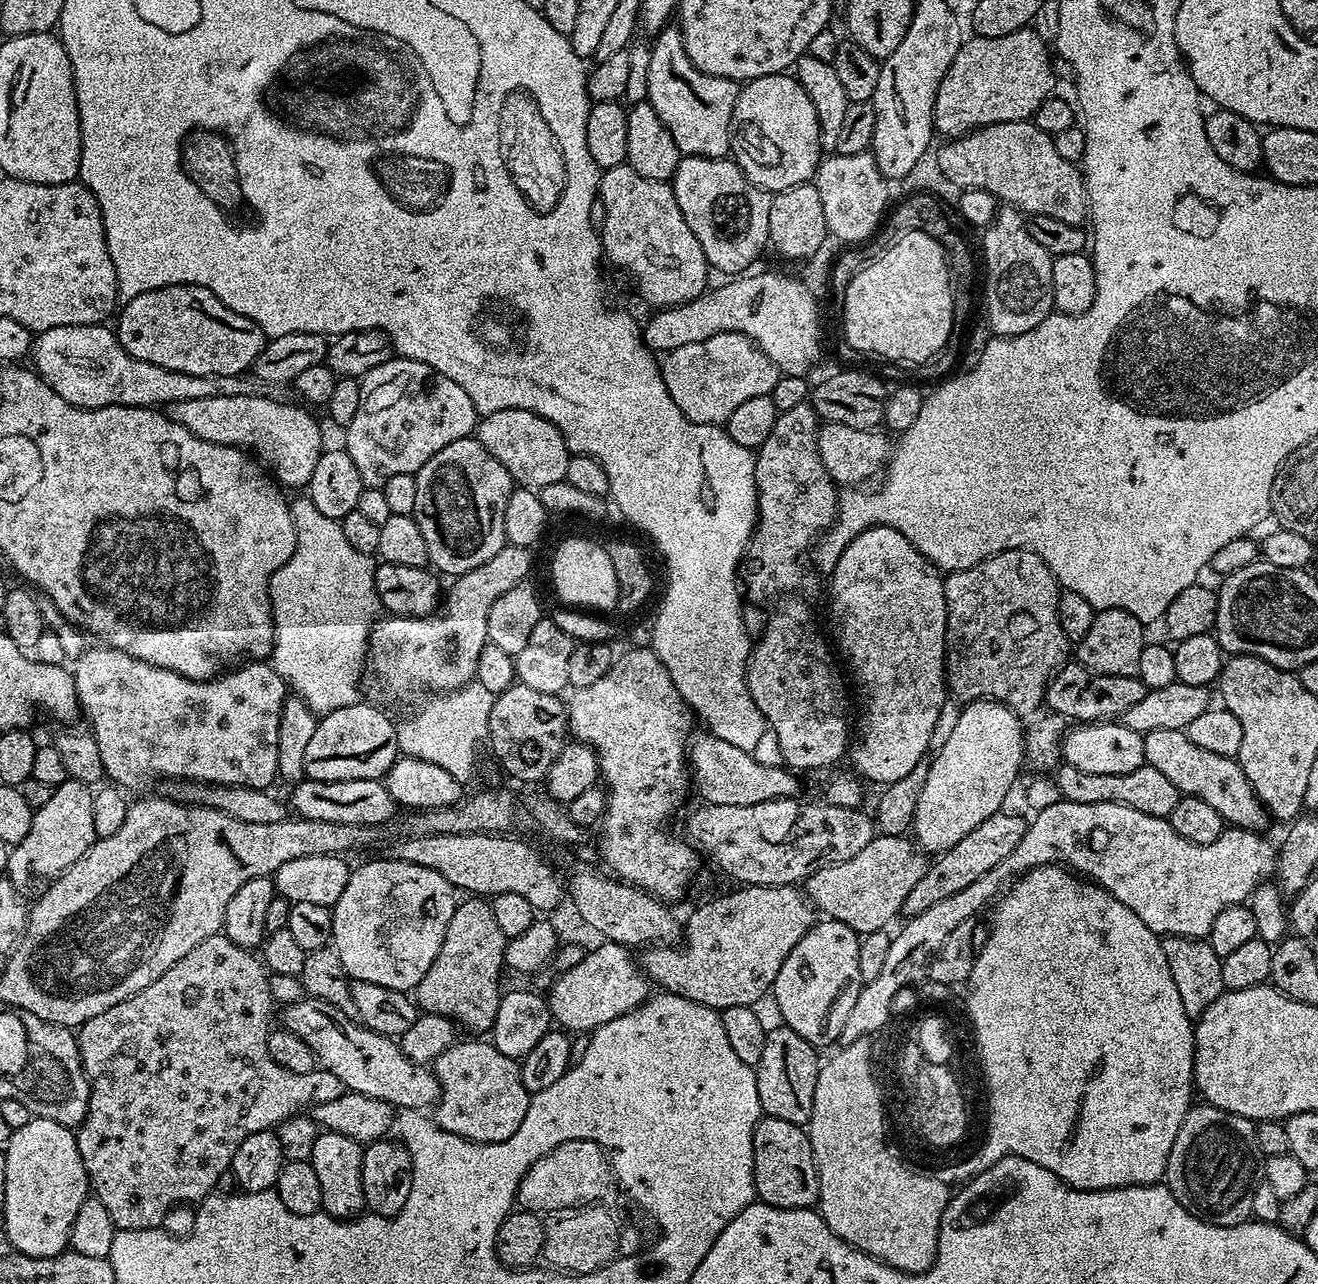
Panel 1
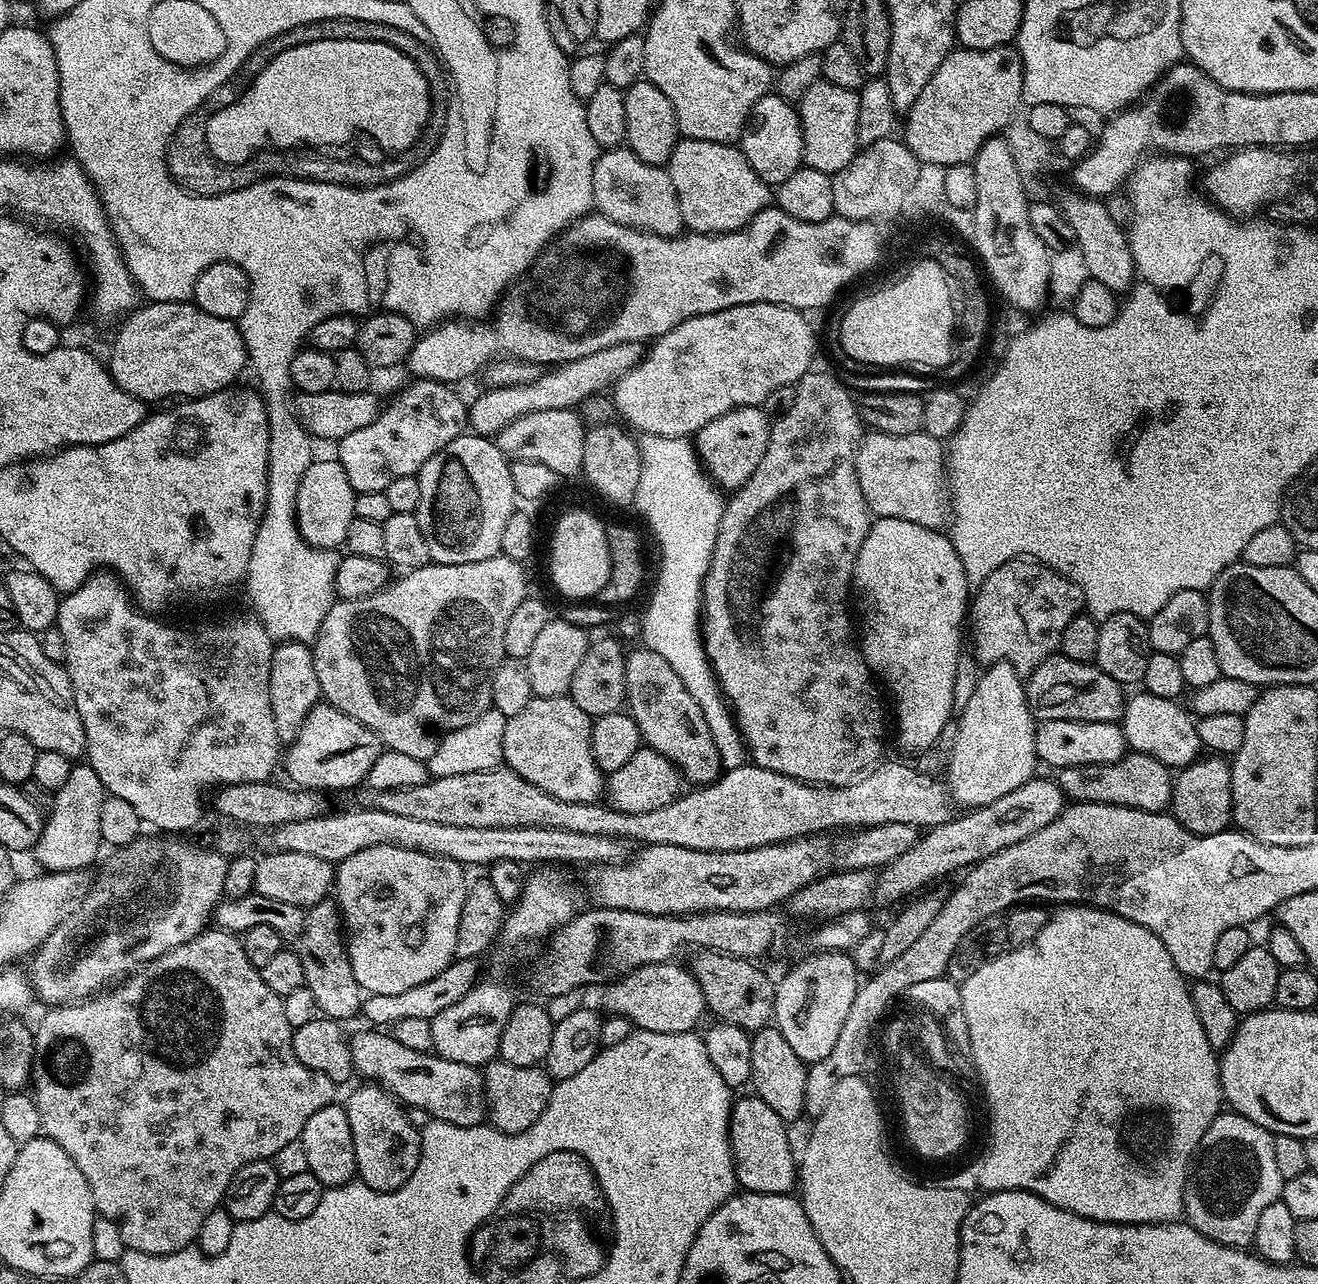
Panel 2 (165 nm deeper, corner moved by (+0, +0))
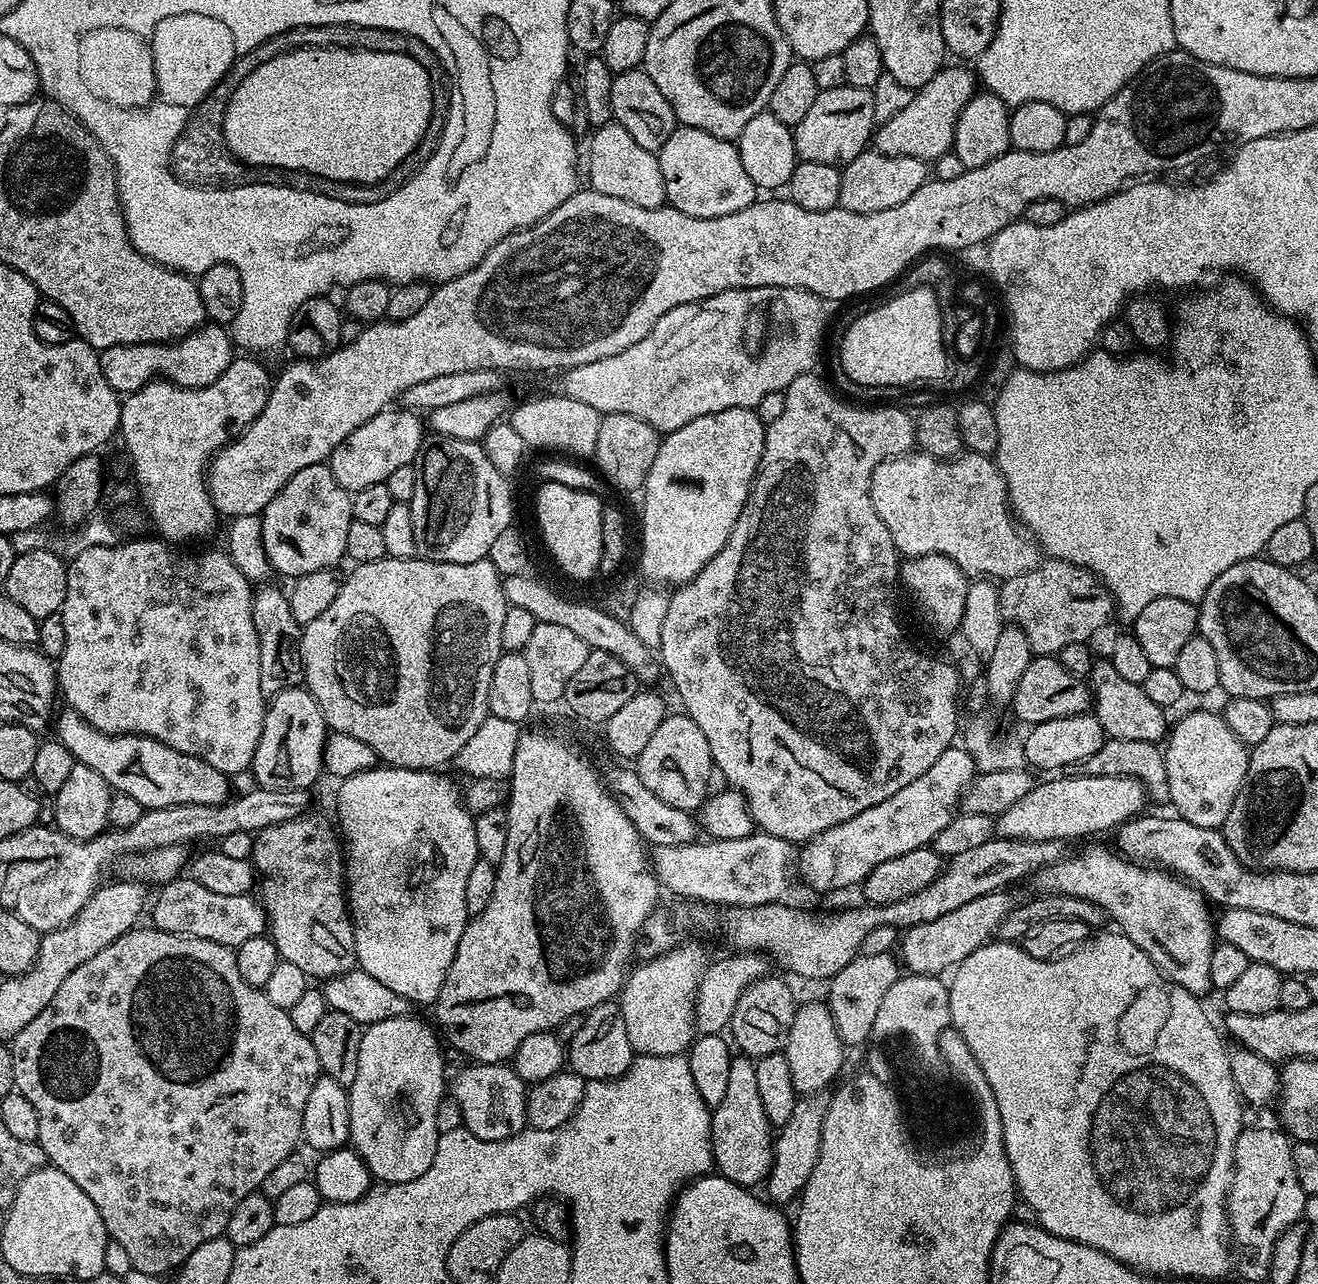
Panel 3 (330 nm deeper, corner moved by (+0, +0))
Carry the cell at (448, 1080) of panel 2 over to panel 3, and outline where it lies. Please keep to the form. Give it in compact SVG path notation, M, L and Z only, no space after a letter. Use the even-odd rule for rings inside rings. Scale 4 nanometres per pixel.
M507 1063L503 1064L477 1064L467 1065L456 1077L450 1080L450 1096L457 1100L461 1108L463 1127L470 1134L474 1134L483 1140L504 1140L507 1136L513 1136L523 1132L528 1124L528 1093L522 1078Z

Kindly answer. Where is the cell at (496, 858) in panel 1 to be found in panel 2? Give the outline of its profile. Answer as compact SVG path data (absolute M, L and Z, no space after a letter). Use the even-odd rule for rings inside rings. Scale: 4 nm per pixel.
M824 834L799 836L796 840L784 840L781 844L767 844L761 848L738 850L737 852L707 852L706 850L690 850L686 846L670 846L669 844L650 844L639 849L636 857L625 859L623 864L598 864L587 869L588 892L601 908L617 908L618 910L634 910L651 916L693 916L696 912L767 912L775 909L776 904L791 901L792 895L802 890L807 884L813 884L829 871L834 860L833 841Z

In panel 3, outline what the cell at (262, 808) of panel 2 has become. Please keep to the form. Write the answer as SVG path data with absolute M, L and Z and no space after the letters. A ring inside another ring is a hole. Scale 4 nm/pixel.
M65 707L63 711L54 720L55 739L60 740L62 746L70 750L70 754L74 754L77 764L85 764L90 766L90 770L98 770L98 774L106 778L109 788L122 794L130 794L130 798L135 798L145 810L166 806L218 806L229 799L229 773L214 770L210 762L197 756L182 754L182 750L174 750L149 736L111 736L90 726L90 722L86 722L86 718L79 716L73 708Z

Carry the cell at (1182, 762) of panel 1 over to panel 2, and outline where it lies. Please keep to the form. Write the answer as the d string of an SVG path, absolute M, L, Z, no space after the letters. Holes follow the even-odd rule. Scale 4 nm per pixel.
M1143 690L1137 692L1137 696L1127 697L1122 717L1124 740L1129 749L1150 758L1158 758L1158 762L1162 762L1170 770L1179 770L1194 763L1201 755L1202 745L1189 709L1185 705L1184 709L1183 703L1175 700L1158 698Z

